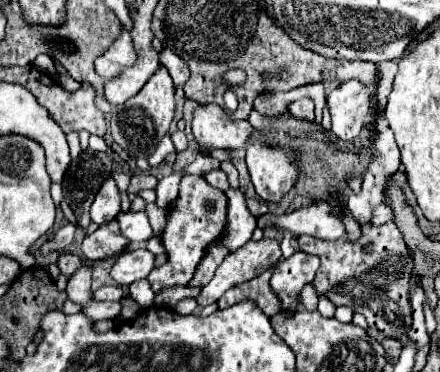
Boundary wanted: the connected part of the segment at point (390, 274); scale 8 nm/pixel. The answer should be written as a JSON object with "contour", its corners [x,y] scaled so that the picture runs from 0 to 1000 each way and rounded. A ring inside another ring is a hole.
{"contour":[[[895,597],[873,608],[823,608],[823,640],[814,656],[791,656],[786,634],[764,651],[732,651],[709,634],[682,634],[677,651],[682,672],[727,688],[727,720],[714,747],[723,790],[741,790],[764,823],[795,823],[805,839],[827,844],[836,876],[864,887],[877,909],[923,909],[936,871],[932,774],[941,699],[914,624]],[[836,651],[850,656],[845,683],[823,677],[823,661]]]}

